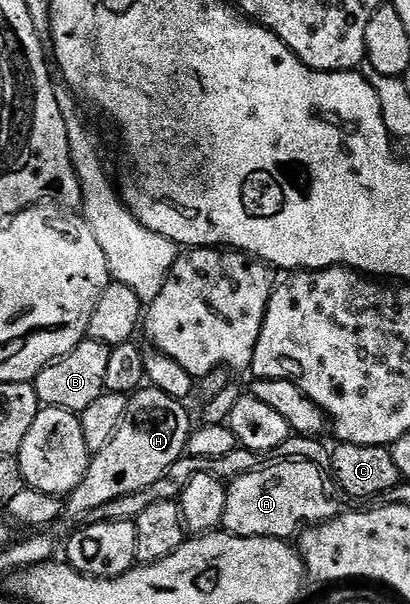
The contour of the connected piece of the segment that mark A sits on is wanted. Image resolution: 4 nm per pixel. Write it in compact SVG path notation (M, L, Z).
M281 460L268 465L227 484L222 527L232 536L264 536L290 541L304 526L323 524L337 515L337 508L327 493L324 469L304 460Z

